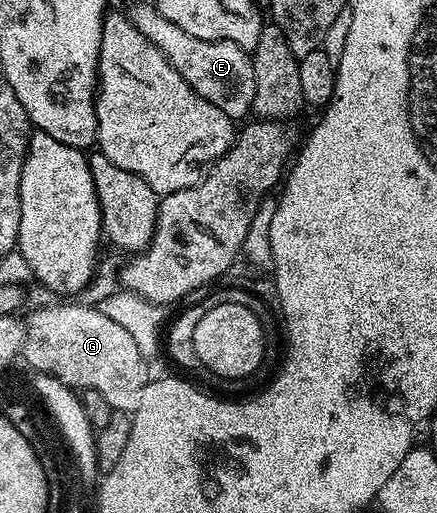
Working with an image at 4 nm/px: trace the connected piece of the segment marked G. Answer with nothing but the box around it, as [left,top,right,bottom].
[21,305,148,412]

